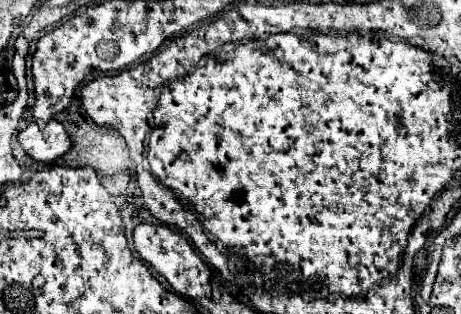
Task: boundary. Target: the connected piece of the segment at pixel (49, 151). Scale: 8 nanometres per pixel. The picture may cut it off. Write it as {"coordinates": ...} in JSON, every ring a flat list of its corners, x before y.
{"coordinates":[[51,119,43,129,31,123,27,129,19,133,19,143,29,157,43,163,55,161,57,157,65,155,71,147,65,127,55,119]]}

